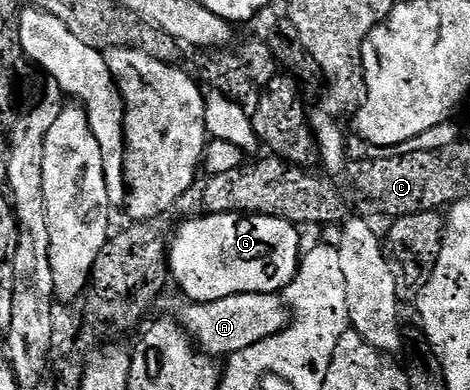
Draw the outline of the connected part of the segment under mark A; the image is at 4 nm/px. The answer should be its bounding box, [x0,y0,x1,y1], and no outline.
[180,293,291,357]

